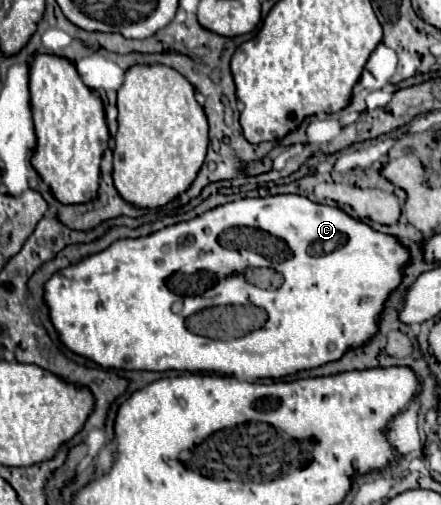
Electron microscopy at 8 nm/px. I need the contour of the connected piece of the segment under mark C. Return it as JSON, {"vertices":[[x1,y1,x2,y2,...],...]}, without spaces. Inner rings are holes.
{"vertices":[[296,194,266,196,266,198,242,198,242,200,234,200,234,202,216,206,216,208,212,208,212,210,208,210,208,212,204,212,204,214,192,218,192,220,178,222,174,226,166,226,166,228,162,228,158,232,152,232,148,236,116,240,106,250,90,254,84,260,58,270,44,284,44,302,50,308,50,322,56,328,58,338,62,340,62,344,70,352,74,352,78,356,84,356,84,358,100,364,102,368,114,368,114,370,125,371,218,372,218,374,226,374,228,376,234,374,234,377,238,378,238,380,254,382,258,378,282,378,286,374,294,374,294,372,300,372,300,370,322,366,326,362,338,360,348,348,358,348,364,342,368,342,374,336,374,332,376,332,376,316,384,308,386,296,402,280,402,266,406,262,408,262,408,252,406,252,406,248,402,248,396,242,396,238,372,230,370,226,366,226,366,224,350,218,348,214,344,214,340,208,326,206,326,204,314,204,312,200,308,200,304,196,296,196],[248,266,268,266,268,268,280,270,280,274,284,278,282,286,278,290,260,290,260,288,254,288,252,284,246,284,242,274,244,274,244,270],[218,304,254,304,254,306,260,306,260,308,266,310,268,320,266,320,266,324,262,328,250,332,244,338,230,340,230,342,208,340,208,338,202,338,202,336,194,336,190,330,186,330,184,320,190,314,194,314,196,310,202,310,206,306,218,306]]}

